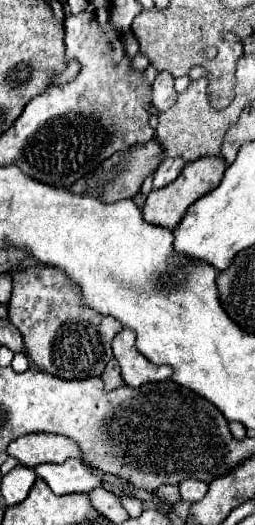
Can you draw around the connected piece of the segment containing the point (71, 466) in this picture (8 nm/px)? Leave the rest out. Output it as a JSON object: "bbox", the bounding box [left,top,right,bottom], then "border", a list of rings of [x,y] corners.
{"bbox":[35,459,101,495],"border":[[[67,459],[65,463],[41,463],[35,473],[47,481],[57,495],[89,493],[101,485],[101,479],[91,473],[79,459]]]}

